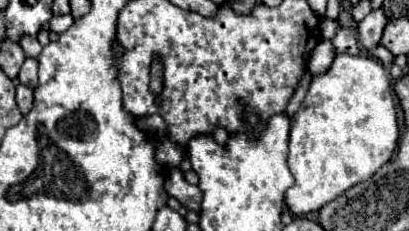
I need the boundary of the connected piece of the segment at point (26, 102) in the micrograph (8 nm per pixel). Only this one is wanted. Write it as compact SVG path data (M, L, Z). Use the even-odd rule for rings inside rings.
M18 85L16 89L16 101L18 101L18 109L26 115L32 107L32 89L26 85Z

